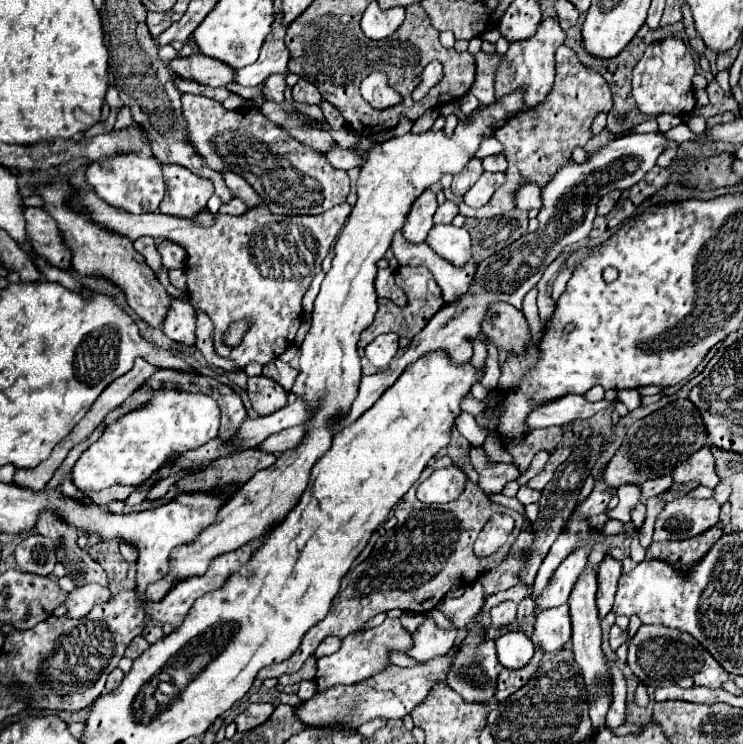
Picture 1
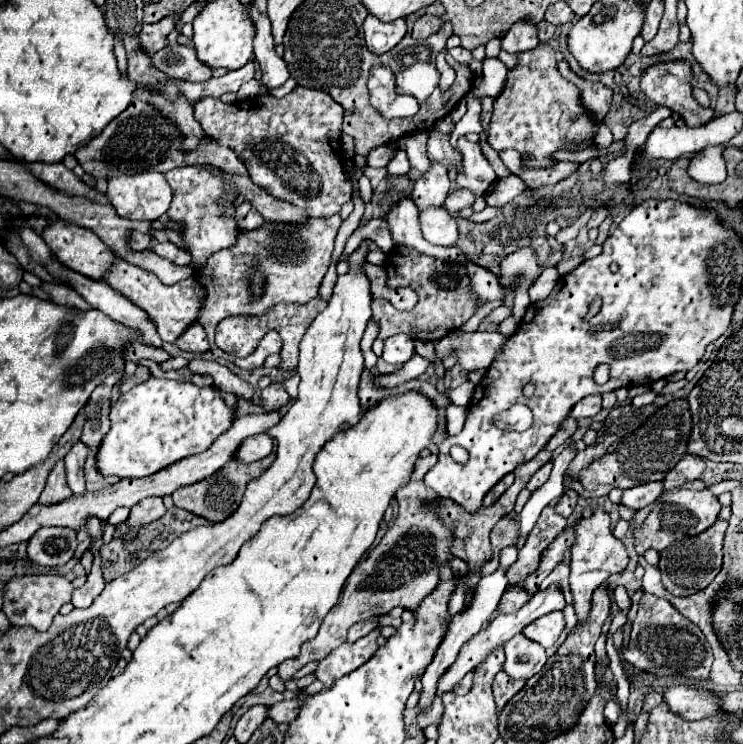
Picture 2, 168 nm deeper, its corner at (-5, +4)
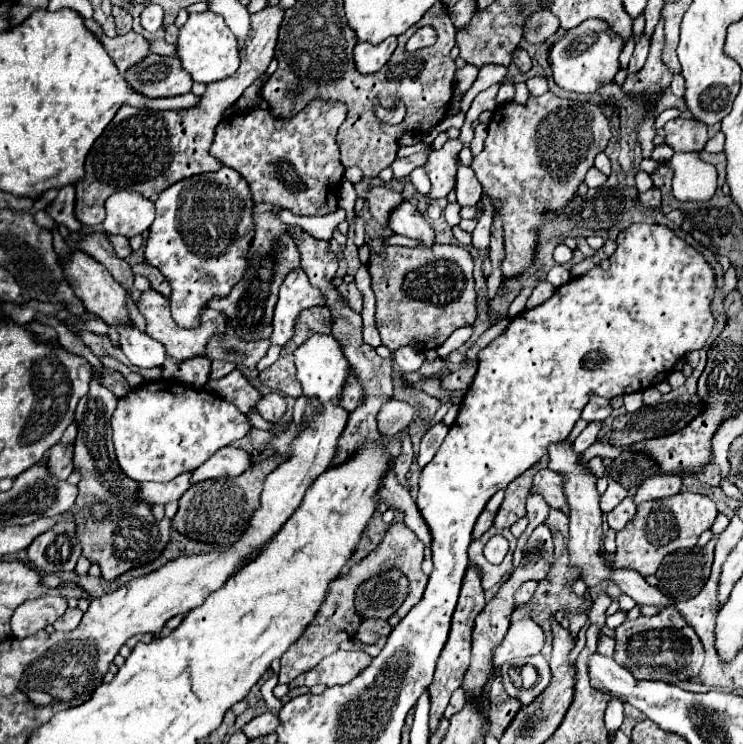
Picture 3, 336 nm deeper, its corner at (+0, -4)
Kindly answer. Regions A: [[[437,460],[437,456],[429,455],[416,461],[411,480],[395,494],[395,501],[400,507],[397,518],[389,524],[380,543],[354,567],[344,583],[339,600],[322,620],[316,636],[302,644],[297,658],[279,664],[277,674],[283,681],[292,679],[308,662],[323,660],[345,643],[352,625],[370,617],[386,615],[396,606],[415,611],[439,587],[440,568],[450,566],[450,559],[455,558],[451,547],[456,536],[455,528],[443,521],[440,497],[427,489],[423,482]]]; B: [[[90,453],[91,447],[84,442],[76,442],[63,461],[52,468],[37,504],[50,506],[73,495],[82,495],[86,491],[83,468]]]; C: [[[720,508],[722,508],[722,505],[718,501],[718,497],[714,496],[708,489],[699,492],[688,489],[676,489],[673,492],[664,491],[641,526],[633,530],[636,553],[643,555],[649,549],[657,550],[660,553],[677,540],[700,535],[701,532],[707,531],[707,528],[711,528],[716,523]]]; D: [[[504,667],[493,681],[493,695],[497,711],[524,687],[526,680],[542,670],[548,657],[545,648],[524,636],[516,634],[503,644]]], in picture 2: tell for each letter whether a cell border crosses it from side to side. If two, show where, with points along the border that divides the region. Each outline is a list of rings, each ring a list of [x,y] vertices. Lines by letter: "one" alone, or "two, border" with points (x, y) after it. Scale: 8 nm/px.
A: one
B: two, border (63, 461), (66, 483), (73, 494)
C: one
D: two, border (503, 668), (511, 677), (521, 678), (524, 681)

